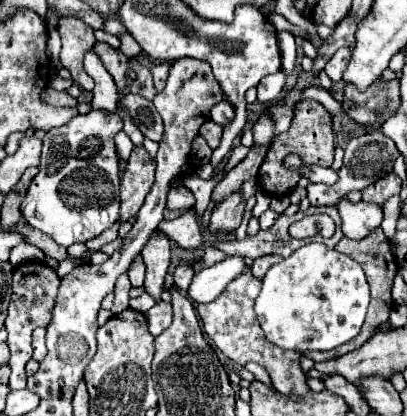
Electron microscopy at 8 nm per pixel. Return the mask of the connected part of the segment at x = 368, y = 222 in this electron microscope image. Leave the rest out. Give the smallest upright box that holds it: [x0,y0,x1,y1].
[338,198,382,238]

